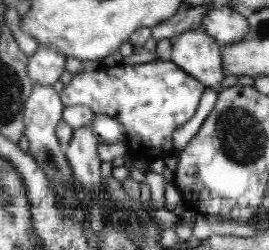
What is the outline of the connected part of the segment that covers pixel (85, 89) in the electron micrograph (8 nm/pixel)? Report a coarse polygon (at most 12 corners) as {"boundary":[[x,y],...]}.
{"boundary":[[173,60],[79,71],[59,93],[124,125],[126,152],[176,153],[205,86]]}

